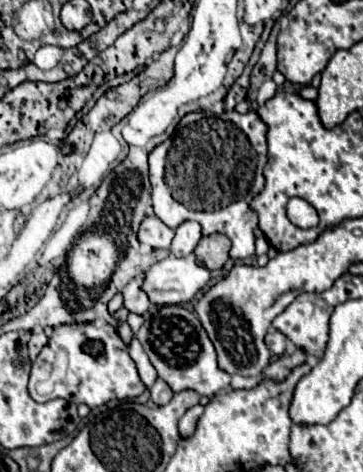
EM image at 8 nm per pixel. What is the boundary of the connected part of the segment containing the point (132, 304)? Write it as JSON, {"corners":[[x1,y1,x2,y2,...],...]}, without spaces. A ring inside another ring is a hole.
{"corners":[[141,279,129,281,121,293,123,293,123,307,127,311,137,313,137,315,143,315,149,311,151,303,149,303,147,295,141,291]]}

